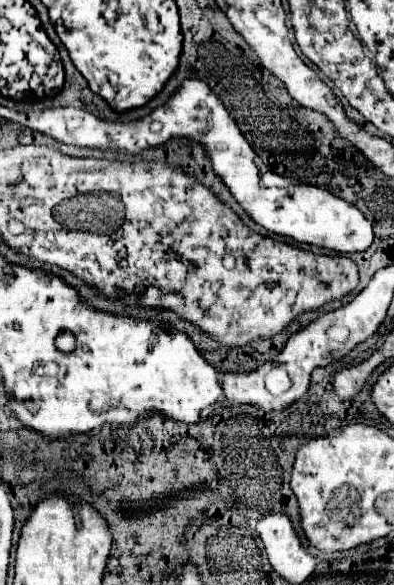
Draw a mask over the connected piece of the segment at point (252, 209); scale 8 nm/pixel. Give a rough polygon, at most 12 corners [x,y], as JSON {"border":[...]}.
{"border":[[205,82],[149,116],[75,108],[19,112],[65,144],[139,154],[201,142],[265,230],[345,254],[371,222],[325,188],[269,170]]}

